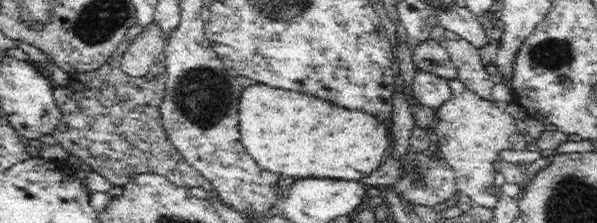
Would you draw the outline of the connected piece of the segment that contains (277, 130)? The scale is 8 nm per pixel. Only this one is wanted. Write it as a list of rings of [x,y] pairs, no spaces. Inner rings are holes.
[[[259,82],[243,89],[239,108],[241,140],[261,168],[297,178],[309,174],[353,181],[369,176],[381,166],[383,158],[389,157],[393,146],[389,120],[363,108],[349,108],[295,90]]]

